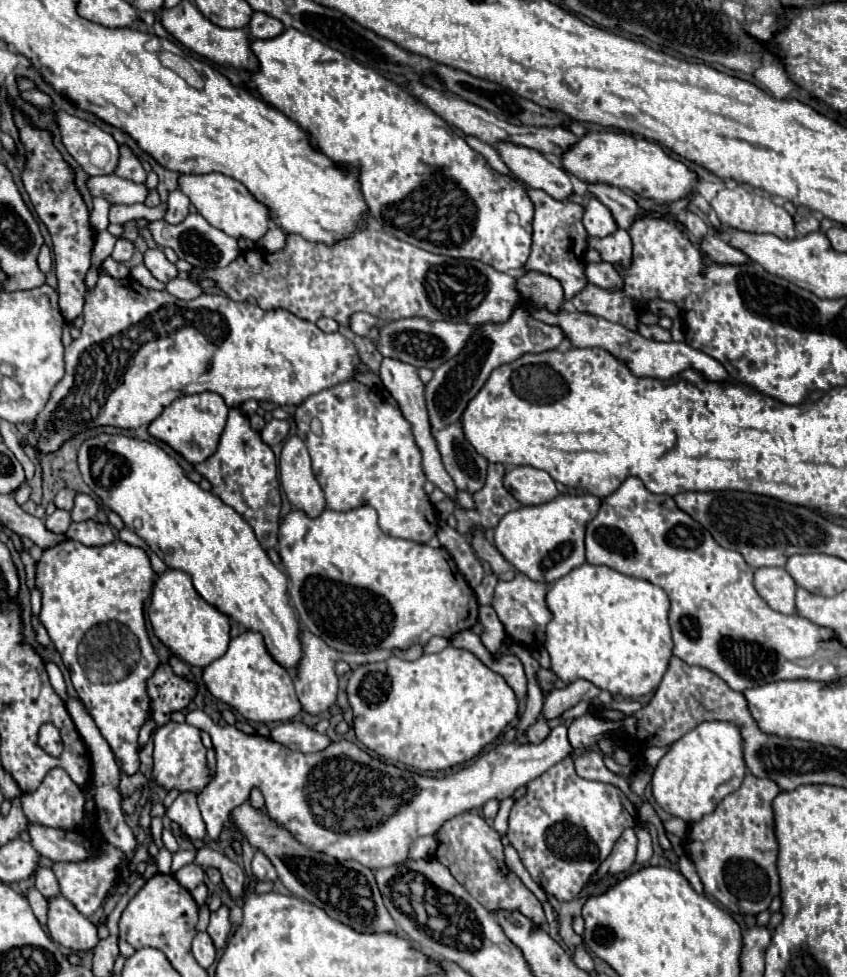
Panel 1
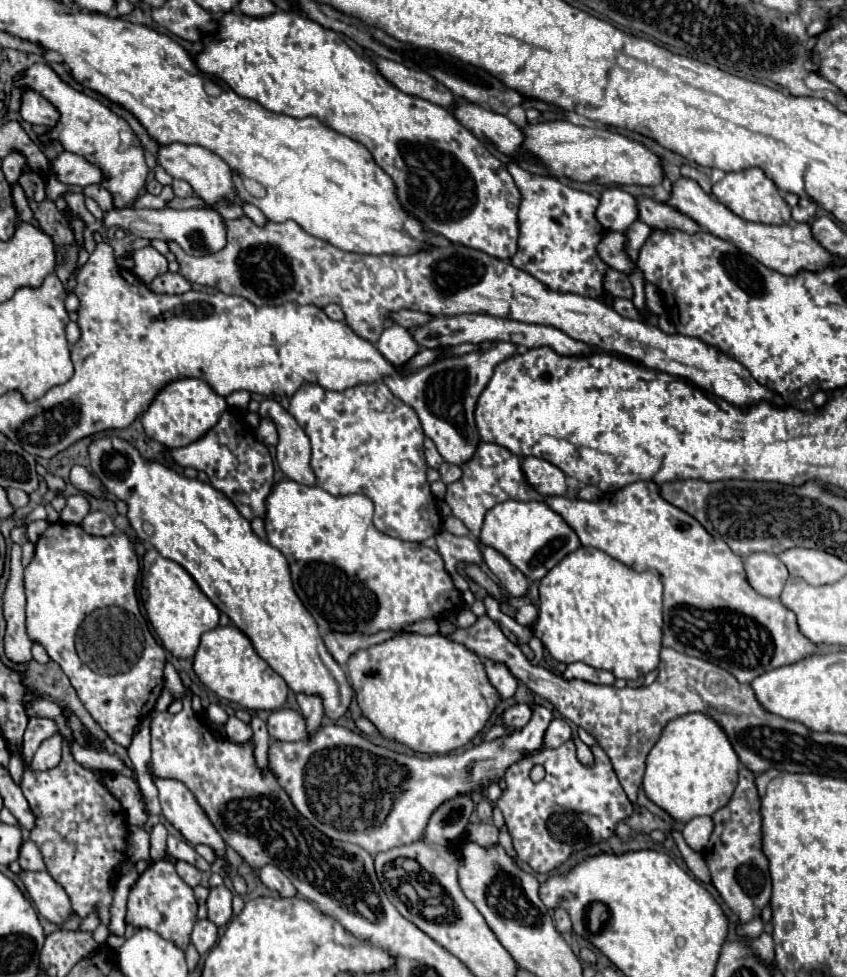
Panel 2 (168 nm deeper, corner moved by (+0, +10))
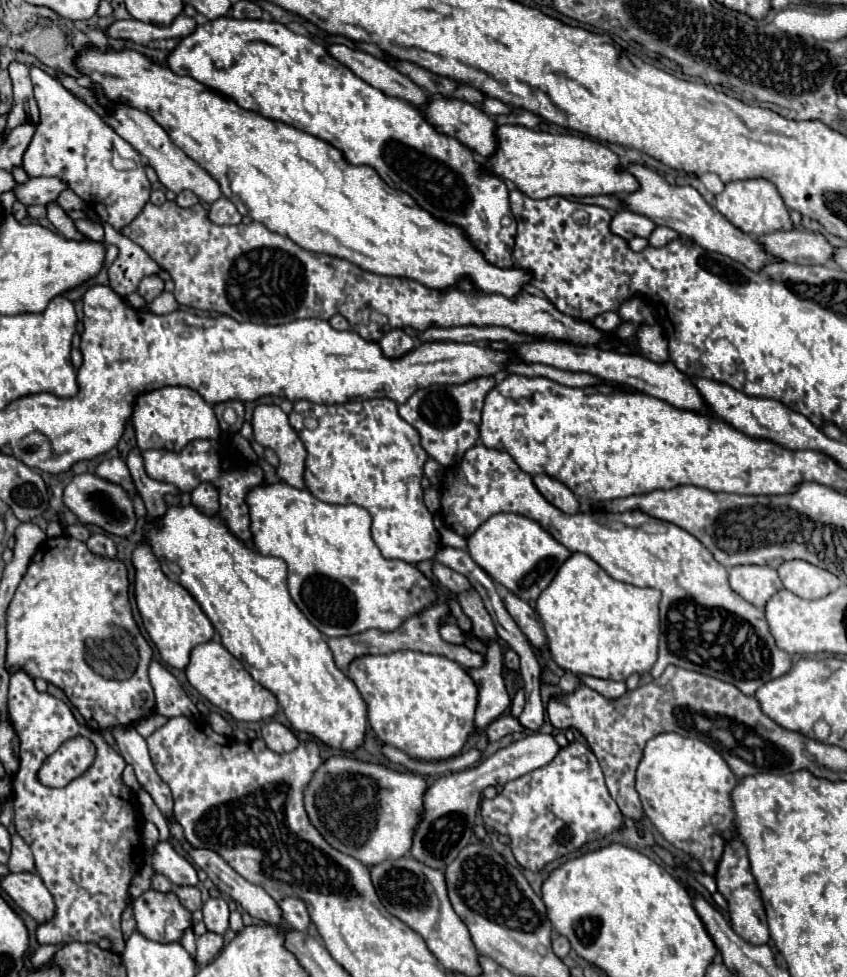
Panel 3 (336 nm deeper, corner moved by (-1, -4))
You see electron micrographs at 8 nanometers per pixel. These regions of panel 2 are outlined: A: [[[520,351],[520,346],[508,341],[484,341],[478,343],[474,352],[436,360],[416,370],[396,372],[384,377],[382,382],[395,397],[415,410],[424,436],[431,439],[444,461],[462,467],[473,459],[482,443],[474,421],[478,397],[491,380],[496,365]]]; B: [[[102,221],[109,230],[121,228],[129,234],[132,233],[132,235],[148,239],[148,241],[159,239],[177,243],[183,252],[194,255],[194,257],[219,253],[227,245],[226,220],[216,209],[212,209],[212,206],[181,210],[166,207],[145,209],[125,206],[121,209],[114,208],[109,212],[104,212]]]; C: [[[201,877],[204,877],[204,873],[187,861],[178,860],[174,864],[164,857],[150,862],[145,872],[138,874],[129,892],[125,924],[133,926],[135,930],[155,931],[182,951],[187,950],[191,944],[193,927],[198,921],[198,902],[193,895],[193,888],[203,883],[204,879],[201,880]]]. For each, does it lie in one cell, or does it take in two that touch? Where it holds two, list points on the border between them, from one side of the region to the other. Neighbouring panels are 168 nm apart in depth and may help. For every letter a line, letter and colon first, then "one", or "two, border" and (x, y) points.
A: one
B: one
C: two, border (175, 864), (178, 875), (192, 888)

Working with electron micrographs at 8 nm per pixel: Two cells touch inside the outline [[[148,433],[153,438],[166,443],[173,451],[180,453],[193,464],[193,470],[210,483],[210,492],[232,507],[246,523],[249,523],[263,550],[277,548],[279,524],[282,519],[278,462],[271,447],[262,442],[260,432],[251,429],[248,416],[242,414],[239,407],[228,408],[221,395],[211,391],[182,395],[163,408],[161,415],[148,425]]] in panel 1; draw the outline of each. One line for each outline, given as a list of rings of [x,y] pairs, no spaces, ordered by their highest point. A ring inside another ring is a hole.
[[[202,391],[182,395],[163,408],[161,415],[148,425],[148,433],[180,453],[189,463],[202,463],[217,449],[218,440],[225,430],[228,411],[228,405],[218,393]]]
[[[239,407],[229,408],[225,430],[217,449],[202,463],[193,464],[193,470],[210,483],[210,492],[232,507],[249,523],[263,550],[277,548],[281,517],[281,486],[278,462],[271,447],[262,442],[260,432],[251,429],[248,416]]]

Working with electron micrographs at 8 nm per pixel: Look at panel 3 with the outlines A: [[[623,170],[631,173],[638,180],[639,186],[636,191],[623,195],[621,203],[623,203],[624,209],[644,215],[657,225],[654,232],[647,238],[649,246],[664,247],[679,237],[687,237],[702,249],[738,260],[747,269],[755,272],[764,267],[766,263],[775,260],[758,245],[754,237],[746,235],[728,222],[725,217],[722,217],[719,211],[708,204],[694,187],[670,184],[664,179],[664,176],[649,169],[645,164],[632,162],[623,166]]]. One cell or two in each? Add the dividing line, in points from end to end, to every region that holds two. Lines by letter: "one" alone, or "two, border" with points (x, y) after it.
A: two, border (657, 226), (669, 226), (680, 236)

